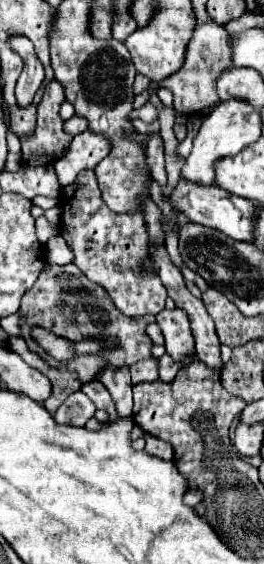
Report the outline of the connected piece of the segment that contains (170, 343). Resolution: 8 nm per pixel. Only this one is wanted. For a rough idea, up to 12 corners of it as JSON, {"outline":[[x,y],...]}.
{"outline":[[183,309],[155,315],[167,353],[181,361],[193,353]]}

